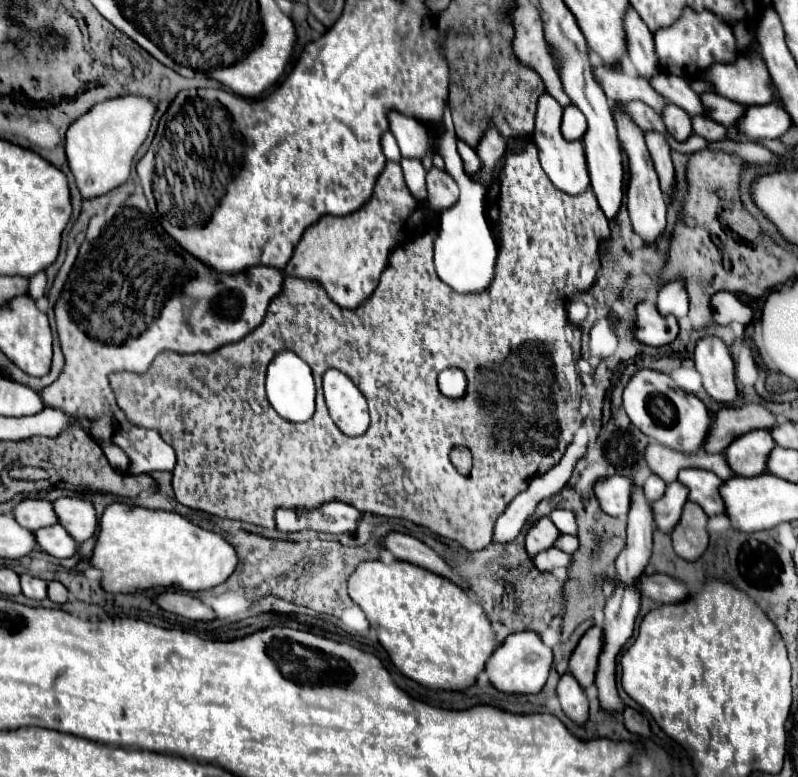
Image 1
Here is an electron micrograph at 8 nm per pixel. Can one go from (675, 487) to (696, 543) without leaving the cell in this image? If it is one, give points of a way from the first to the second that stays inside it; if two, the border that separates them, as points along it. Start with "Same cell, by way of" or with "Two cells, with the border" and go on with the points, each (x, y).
Two cells, with the border (670, 533), (674, 529), (674, 526), (676, 526), (676, 524), (680, 521), (684, 504), (687, 501)

